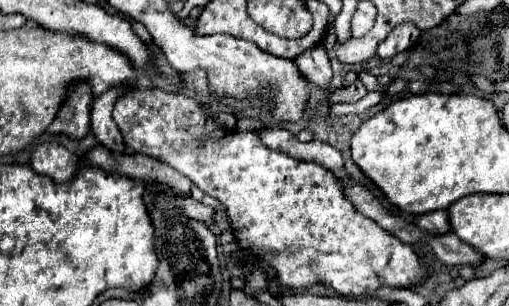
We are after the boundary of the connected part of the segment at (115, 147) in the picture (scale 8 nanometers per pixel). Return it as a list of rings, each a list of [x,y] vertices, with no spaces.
[[[114,88],[114,92],[108,90],[106,94],[96,96],[94,106],[92,106],[92,132],[98,138],[98,142],[102,146],[106,146],[112,154],[124,154],[126,152],[122,134],[112,120],[114,102],[116,102],[116,98],[120,98],[124,94],[126,94],[126,90],[122,90],[122,88]]]

